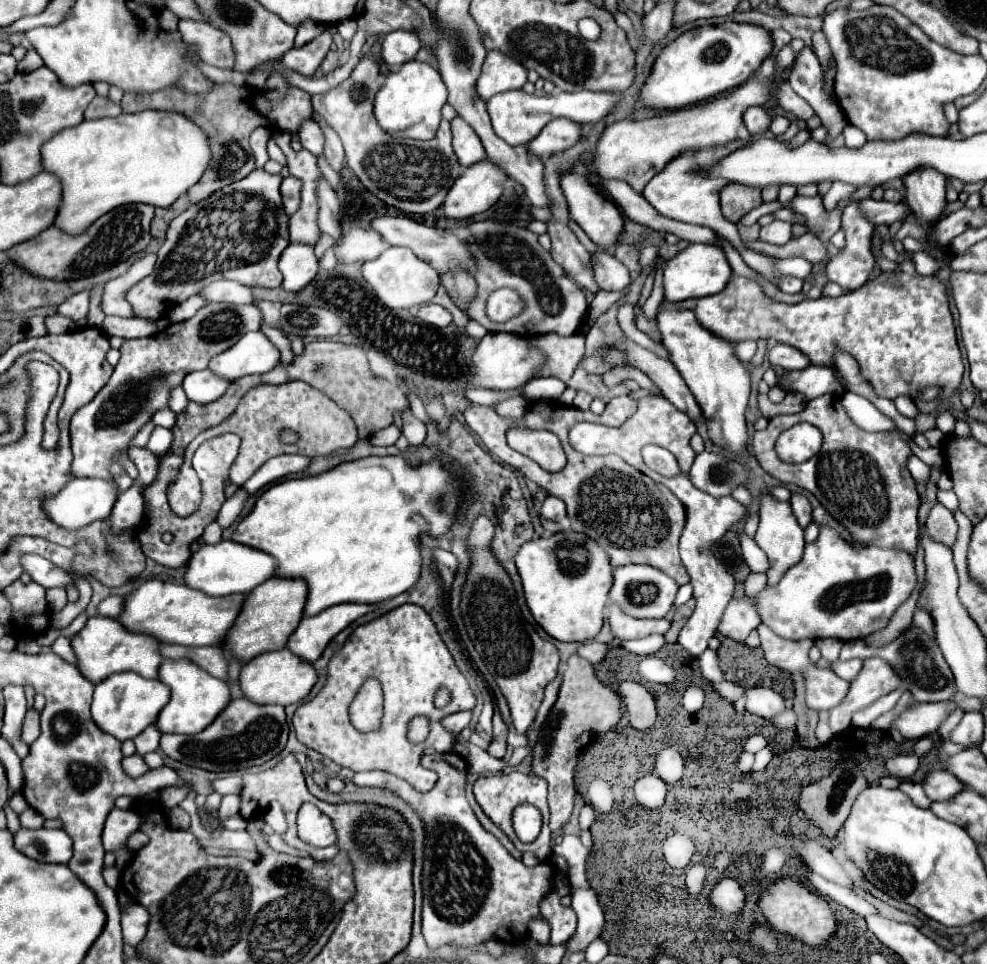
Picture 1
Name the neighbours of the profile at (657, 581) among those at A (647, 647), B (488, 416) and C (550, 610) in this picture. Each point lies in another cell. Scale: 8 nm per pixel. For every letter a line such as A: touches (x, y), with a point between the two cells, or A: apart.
A: apart
B: touches (652, 567)
C: touches (611, 584)

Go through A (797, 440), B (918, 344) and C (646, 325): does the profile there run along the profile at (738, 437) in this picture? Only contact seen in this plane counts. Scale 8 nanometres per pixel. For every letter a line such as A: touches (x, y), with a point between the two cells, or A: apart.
A: apart
B: touches (710, 331)
C: touches (658, 328)

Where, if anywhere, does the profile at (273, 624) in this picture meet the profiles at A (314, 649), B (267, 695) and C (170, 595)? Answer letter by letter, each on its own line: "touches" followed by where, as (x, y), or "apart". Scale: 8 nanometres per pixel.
A: touches (293, 631)
B: touches (265, 651)
C: touches (234, 622)

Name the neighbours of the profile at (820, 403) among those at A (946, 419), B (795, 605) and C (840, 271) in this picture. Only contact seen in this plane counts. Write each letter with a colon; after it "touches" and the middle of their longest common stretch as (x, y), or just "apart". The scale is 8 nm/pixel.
A: apart
B: touches (883, 548)
C: apart

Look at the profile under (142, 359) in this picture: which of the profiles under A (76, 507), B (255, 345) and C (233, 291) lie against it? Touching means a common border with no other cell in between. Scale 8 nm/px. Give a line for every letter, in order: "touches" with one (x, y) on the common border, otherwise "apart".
A: touches (93, 477)
B: touches (232, 345)
C: touches (231, 303)

